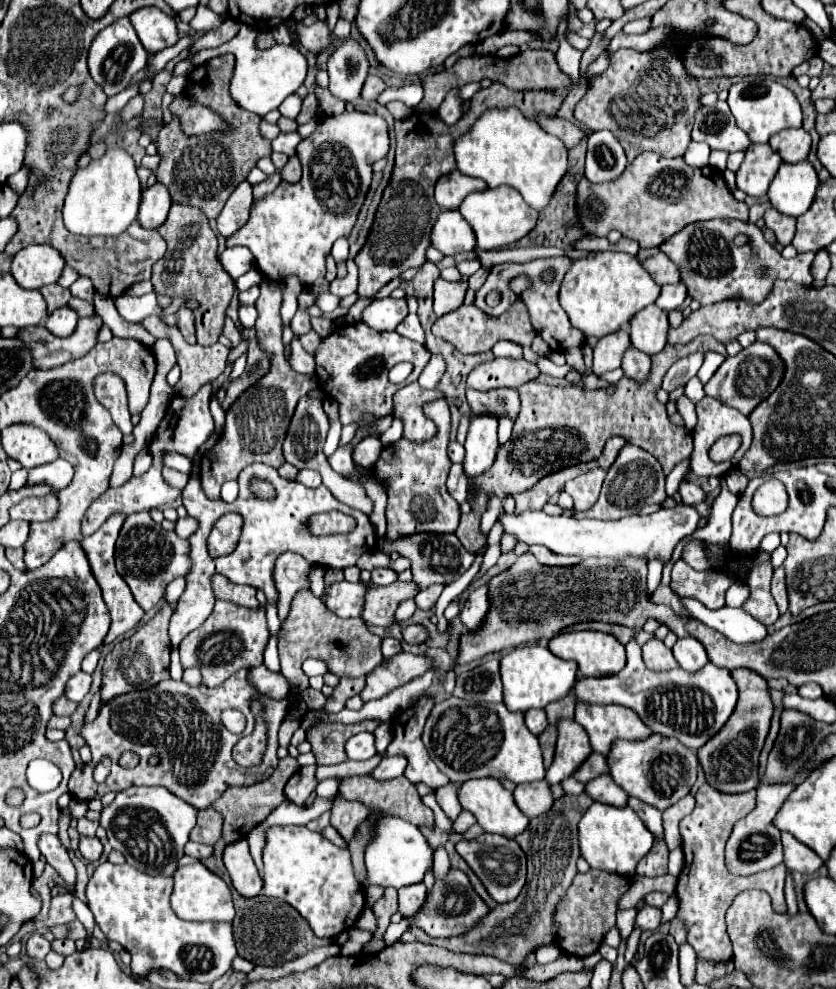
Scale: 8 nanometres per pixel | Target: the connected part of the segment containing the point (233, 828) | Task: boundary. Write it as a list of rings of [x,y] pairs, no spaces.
[[[294,757],[280,759],[276,771],[272,773],[272,777],[270,777],[268,781],[264,781],[264,783],[260,783],[260,785],[254,785],[254,787],[250,787],[250,789],[228,789],[228,791],[220,797],[220,801],[216,801],[214,809],[220,811],[222,817],[224,817],[224,831],[222,831],[220,841],[214,845],[214,855],[208,857],[208,859],[204,859],[202,863],[204,863],[212,873],[216,873],[218,877],[222,877],[226,883],[230,881],[230,877],[228,877],[226,867],[224,867],[224,861],[222,861],[222,851],[224,851],[224,847],[226,847],[228,843],[238,841],[240,837],[246,837],[262,819],[266,819],[266,817],[286,799],[286,797],[284,797],[284,785],[286,785],[286,781],[292,777],[292,773],[296,773],[298,767],[300,767],[300,765],[298,765],[298,761],[296,761]]]

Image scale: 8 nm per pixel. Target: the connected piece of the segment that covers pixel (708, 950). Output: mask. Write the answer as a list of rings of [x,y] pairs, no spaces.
[[[708,783],[696,791],[696,807],[690,815],[680,821],[680,835],[682,835],[682,851],[684,851],[684,869],[676,883],[676,897],[678,897],[678,913],[688,931],[688,943],[694,947],[700,959],[708,961],[728,961],[732,959],[732,943],[726,933],[724,915],[736,893],[744,887],[760,887],[772,897],[772,907],[778,913],[786,913],[784,901],[784,875],[786,867],[776,865],[772,869],[760,871],[756,875],[738,877],[726,869],[724,863],[724,845],[732,833],[736,821],[744,819],[756,805],[756,791],[740,793],[740,795],[726,795],[712,789]]]

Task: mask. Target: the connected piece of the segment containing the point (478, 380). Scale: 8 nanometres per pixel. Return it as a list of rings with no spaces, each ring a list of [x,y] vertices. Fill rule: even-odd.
[[[492,359],[488,363],[478,365],[468,375],[468,387],[478,391],[498,389],[498,387],[514,387],[518,389],[524,383],[538,379],[540,371],[534,363],[526,359]]]

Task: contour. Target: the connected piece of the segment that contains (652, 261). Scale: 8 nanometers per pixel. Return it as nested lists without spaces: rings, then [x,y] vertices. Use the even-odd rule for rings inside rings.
[[[658,253],[658,255],[650,257],[650,259],[646,259],[642,265],[648,269],[648,273],[654,277],[654,281],[656,281],[658,285],[678,283],[678,281],[680,281],[680,271],[678,271],[678,267],[676,267],[664,253]]]

